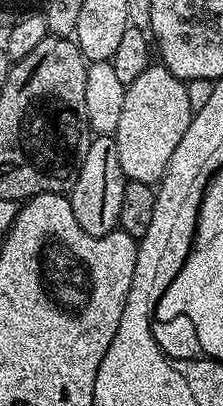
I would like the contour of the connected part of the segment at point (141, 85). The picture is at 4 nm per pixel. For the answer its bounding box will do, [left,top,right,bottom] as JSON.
[114,63,193,186]

